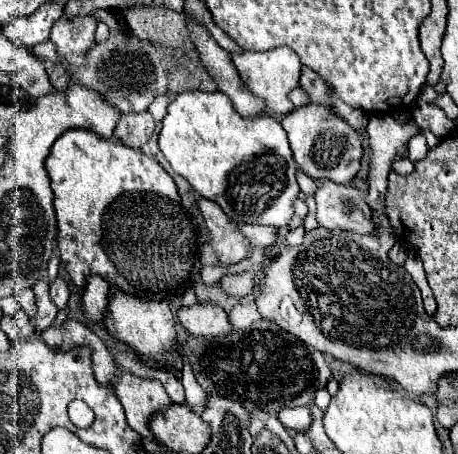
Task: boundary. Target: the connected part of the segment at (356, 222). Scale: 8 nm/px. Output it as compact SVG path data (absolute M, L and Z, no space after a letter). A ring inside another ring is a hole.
M320 180L316 198L316 220L328 230L350 230L356 234L372 234L376 224L372 220L366 192L354 186L338 186L330 180Z

